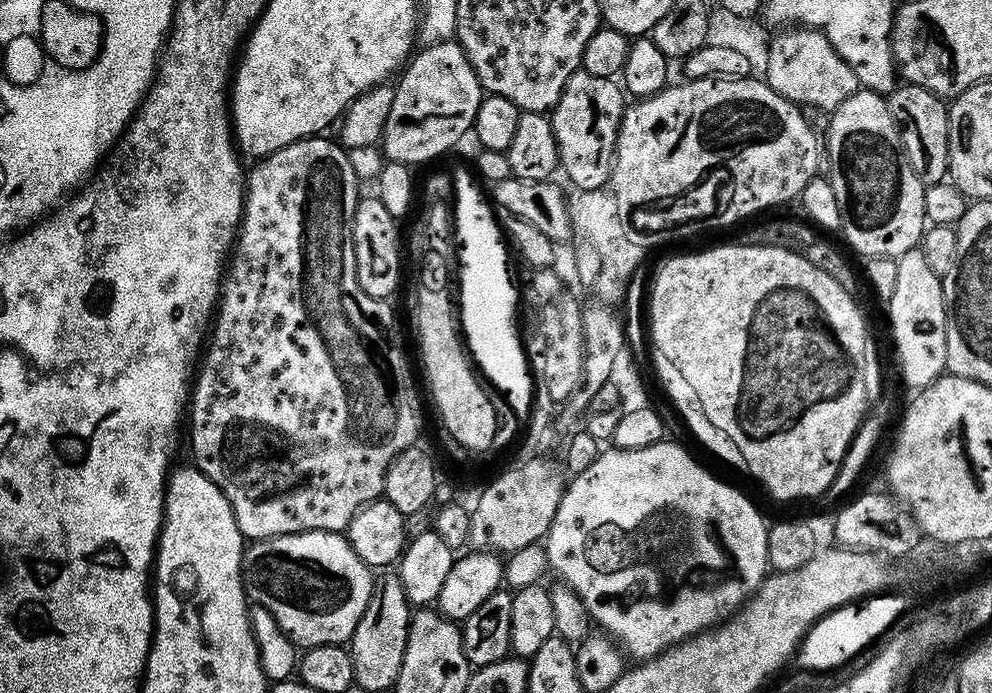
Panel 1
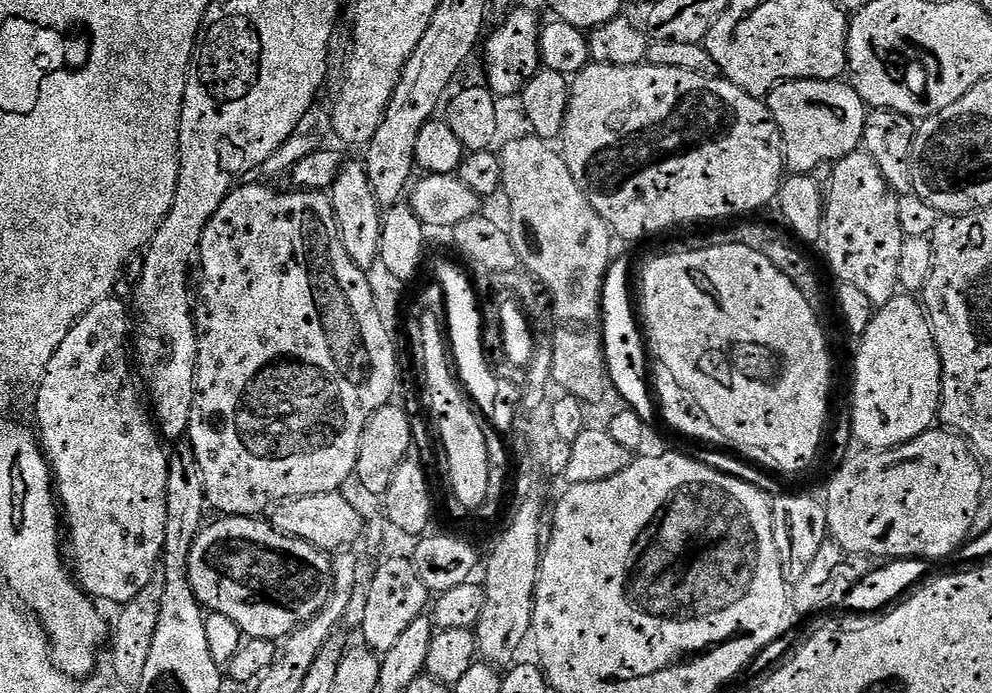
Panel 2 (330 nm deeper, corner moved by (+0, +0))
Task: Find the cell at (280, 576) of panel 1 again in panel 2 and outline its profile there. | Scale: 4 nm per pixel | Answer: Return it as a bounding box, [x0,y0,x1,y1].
[188,516,333,642]

